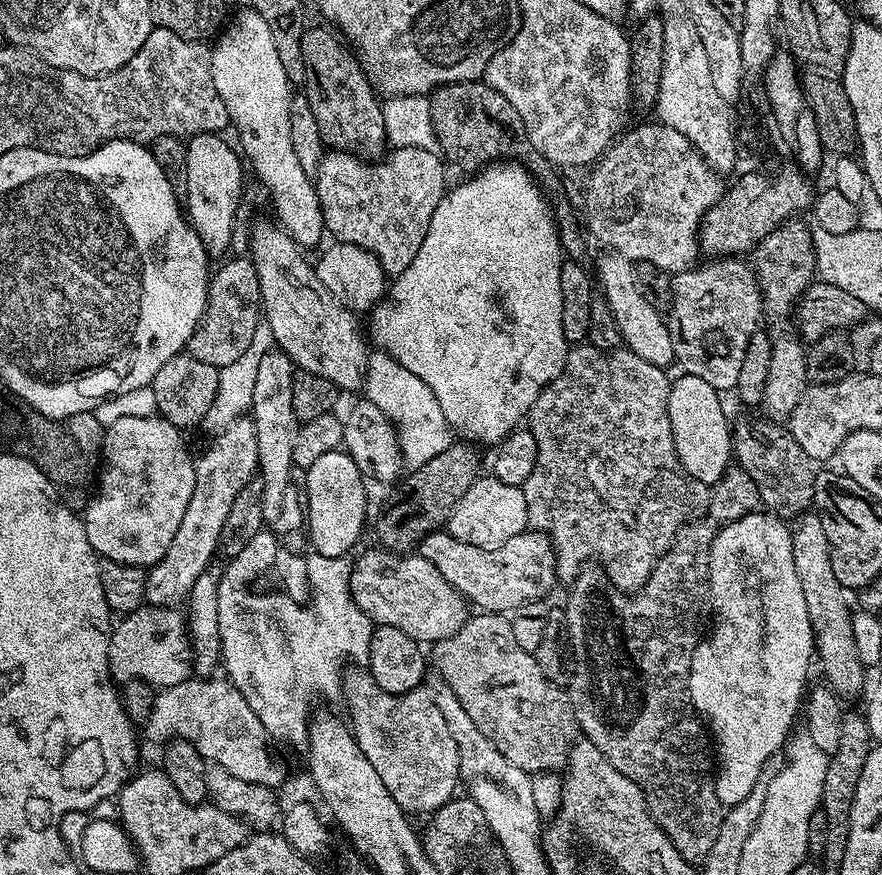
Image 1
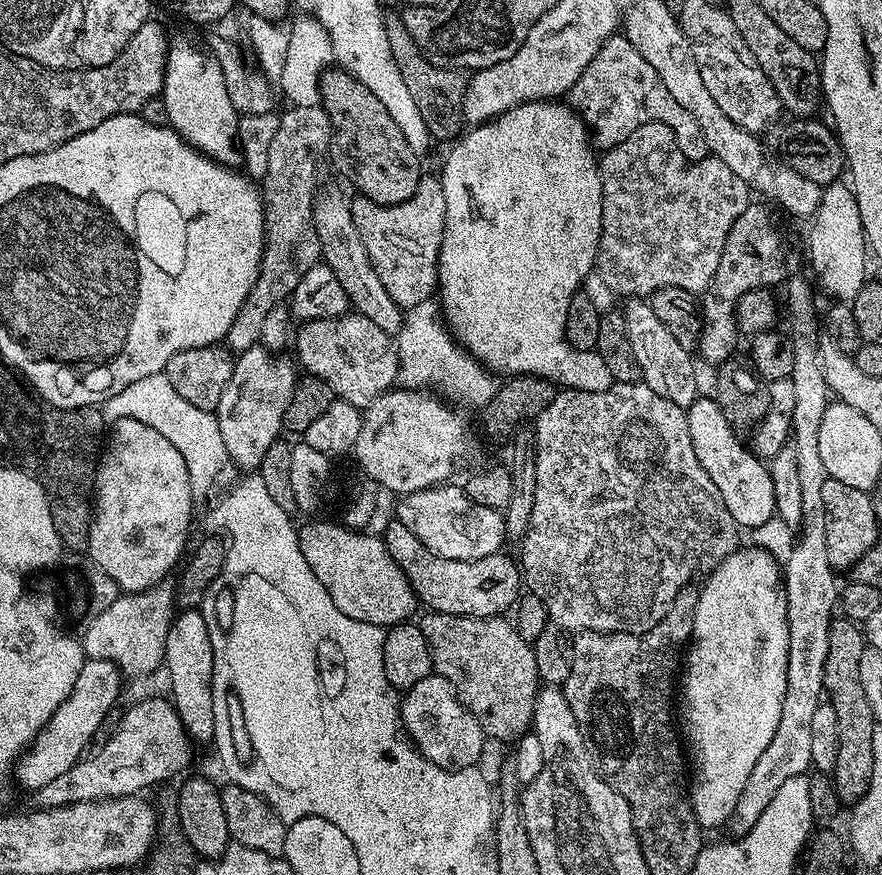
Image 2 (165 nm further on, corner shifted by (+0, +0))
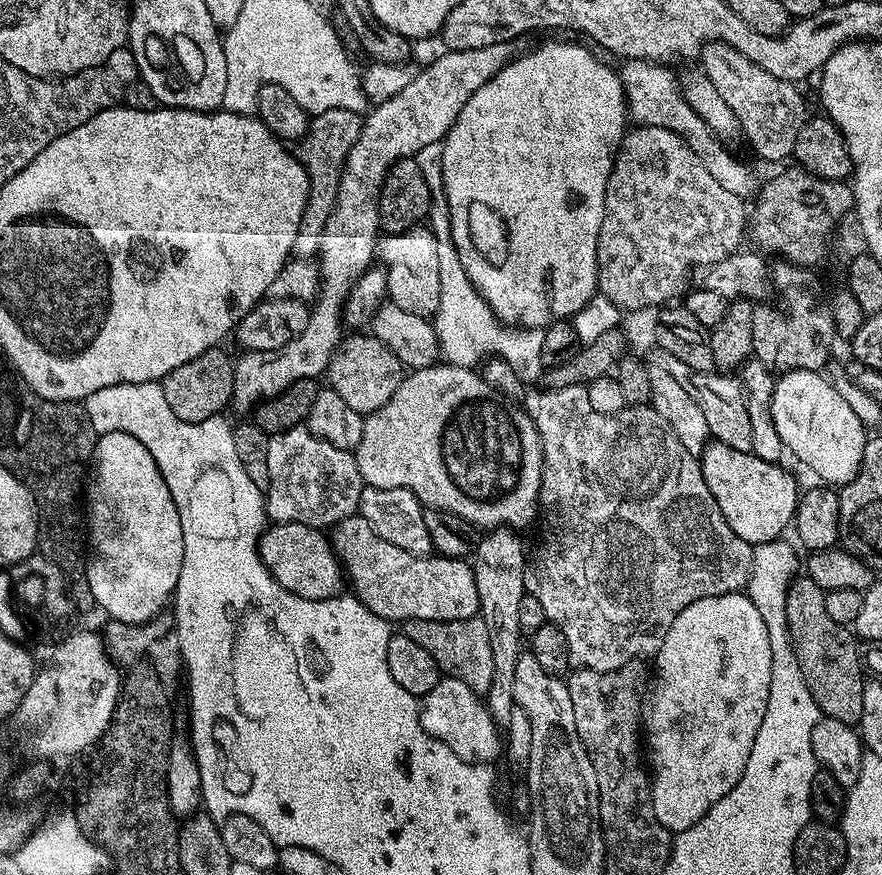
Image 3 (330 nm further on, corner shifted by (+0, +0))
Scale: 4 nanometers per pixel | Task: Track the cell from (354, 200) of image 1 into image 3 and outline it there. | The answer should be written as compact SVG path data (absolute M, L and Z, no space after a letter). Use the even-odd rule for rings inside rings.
M417 226L408 232L385 235L379 241L378 256L384 259L382 264L387 271L387 299L410 314L435 317L442 298L442 281L438 270L438 242L431 228Z

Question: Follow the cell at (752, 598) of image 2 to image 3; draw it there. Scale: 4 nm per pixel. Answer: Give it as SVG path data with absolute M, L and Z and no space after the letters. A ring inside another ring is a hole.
M744 592L698 598L698 602L690 602L690 606L686 606L686 610L682 610L682 614L674 618L666 638L662 638L662 646L655 654L654 663L656 663L656 676L654 672L644 698L642 732L646 737L646 760L650 765L654 818L662 822L662 826L669 832L675 834L694 826L694 822L702 819L706 810L710 810L710 806L718 802L718 798L730 794L730 790L734 790L734 786L742 778L742 770L746 770L746 758L750 758L754 738L758 738L758 726L762 726L762 718L766 714L766 702L770 694L770 674L772 673L770 634L766 634L766 622L762 622L762 614L758 614L758 606L754 606L754 602L750 602L750 598Z

